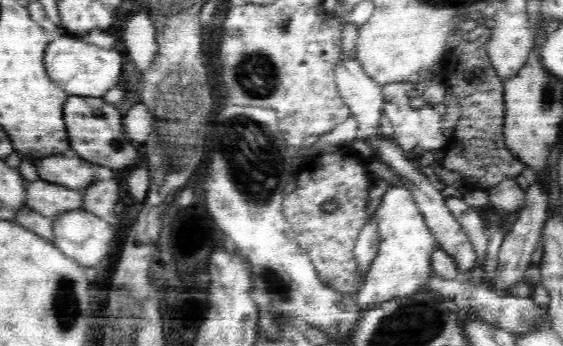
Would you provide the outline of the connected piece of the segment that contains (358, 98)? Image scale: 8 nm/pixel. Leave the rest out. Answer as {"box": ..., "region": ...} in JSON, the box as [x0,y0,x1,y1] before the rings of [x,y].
{"box":[334,54,383,138],"region":[[[341,54],[335,64],[334,77],[340,98],[347,104],[352,116],[359,122],[358,138],[381,135],[383,114],[383,87],[369,78],[358,59]]]}

